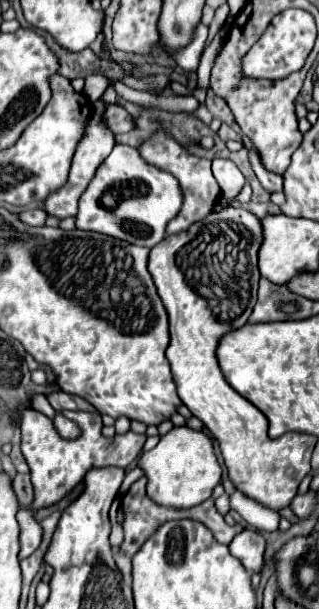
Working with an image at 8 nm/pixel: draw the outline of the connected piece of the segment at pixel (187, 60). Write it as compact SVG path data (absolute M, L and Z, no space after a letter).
M200 24L196 35L194 35L194 43L190 43L190 47L186 47L184 51L180 51L178 55L174 55L174 61L180 69L184 69L186 73L192 73L198 69L202 51L204 51L208 40L208 27Z

